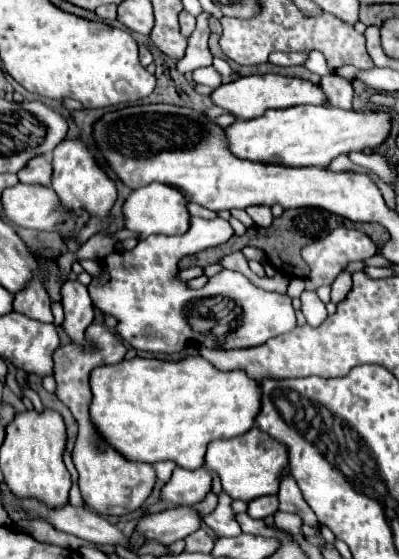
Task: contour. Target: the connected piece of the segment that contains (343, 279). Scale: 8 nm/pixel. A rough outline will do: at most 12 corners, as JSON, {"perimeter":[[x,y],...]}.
{"perimeter":[[341,272],[331,286],[331,301],[338,304],[351,287],[351,274]]}

